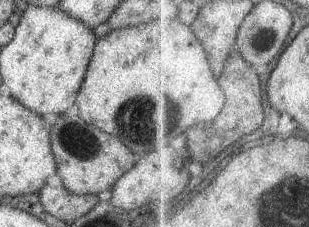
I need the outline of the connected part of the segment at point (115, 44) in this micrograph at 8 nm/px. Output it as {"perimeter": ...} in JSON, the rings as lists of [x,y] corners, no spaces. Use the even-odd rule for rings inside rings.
{"perimeter":[[[171,16],[136,27],[111,30],[96,40],[76,104],[78,116],[85,122],[115,135],[131,152],[141,156],[159,147],[175,145],[175,138],[185,134],[191,126],[216,121],[227,99],[204,41],[193,26],[185,24],[178,16]]]}

